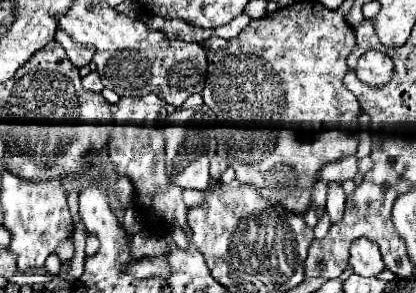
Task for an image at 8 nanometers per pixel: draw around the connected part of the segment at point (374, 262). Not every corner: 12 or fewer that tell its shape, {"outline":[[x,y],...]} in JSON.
{"outline":[[368,239],[352,243],[348,263],[362,277],[386,269],[380,249]]}

